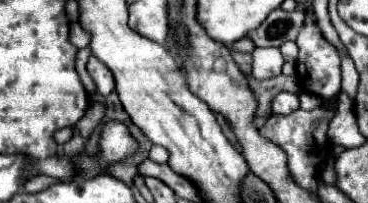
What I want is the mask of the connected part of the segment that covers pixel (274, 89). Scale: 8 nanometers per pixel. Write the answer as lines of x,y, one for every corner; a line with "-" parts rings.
247,76
249,80
249,86
253,88
255,92
255,98
259,102
259,110
257,110
257,116
263,116
267,112
271,112
271,98
283,90
291,90
295,92
297,96
301,94
301,88
299,88
299,82
297,78
289,78
289,76
275,76
275,78
269,78
269,80
255,80
253,76

